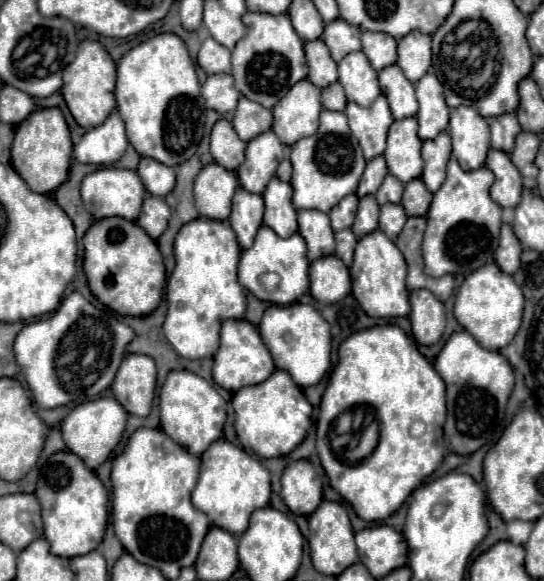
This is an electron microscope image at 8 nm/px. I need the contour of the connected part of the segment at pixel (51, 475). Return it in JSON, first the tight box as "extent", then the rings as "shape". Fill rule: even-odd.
{"extent":[36,450,108,558],"shape":[[[64,450],[48,458],[38,478],[36,498],[42,506],[44,538],[50,542],[52,554],[74,558],[78,554],[88,554],[102,542],[108,522],[108,492],[76,454]]]}

